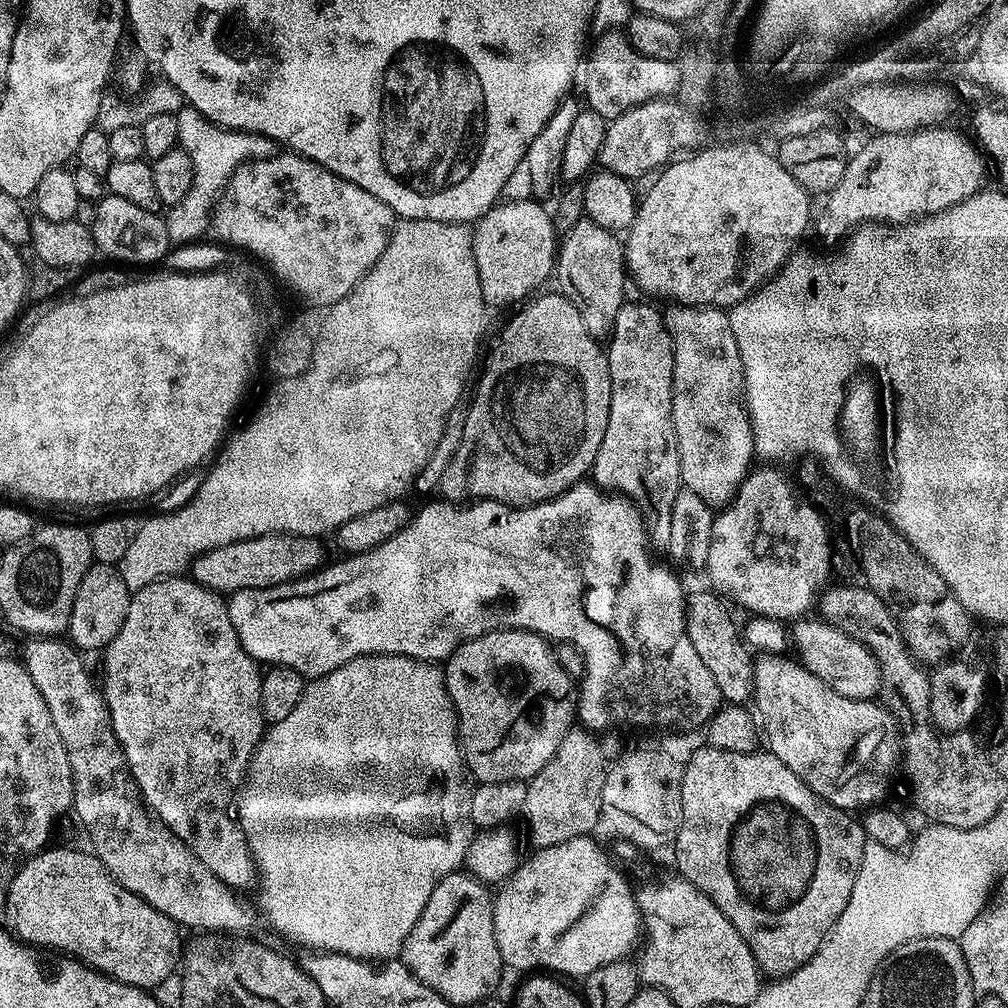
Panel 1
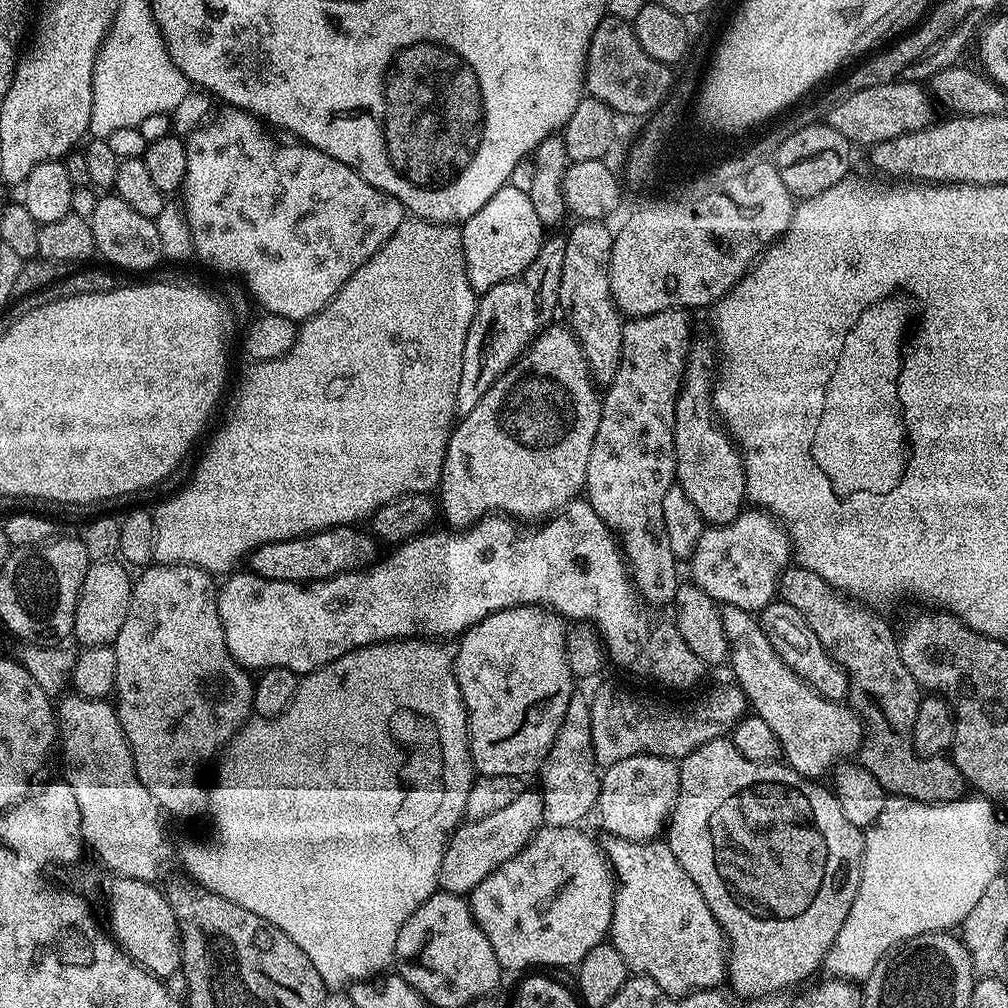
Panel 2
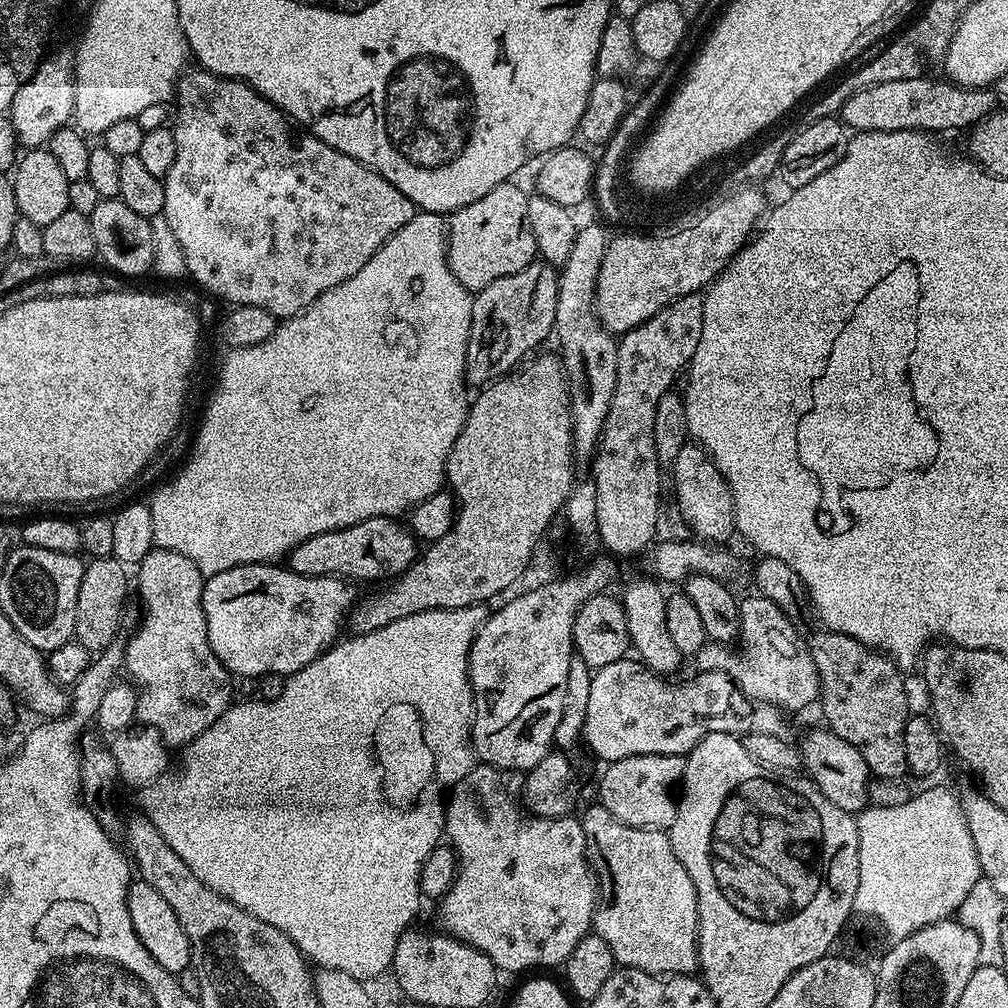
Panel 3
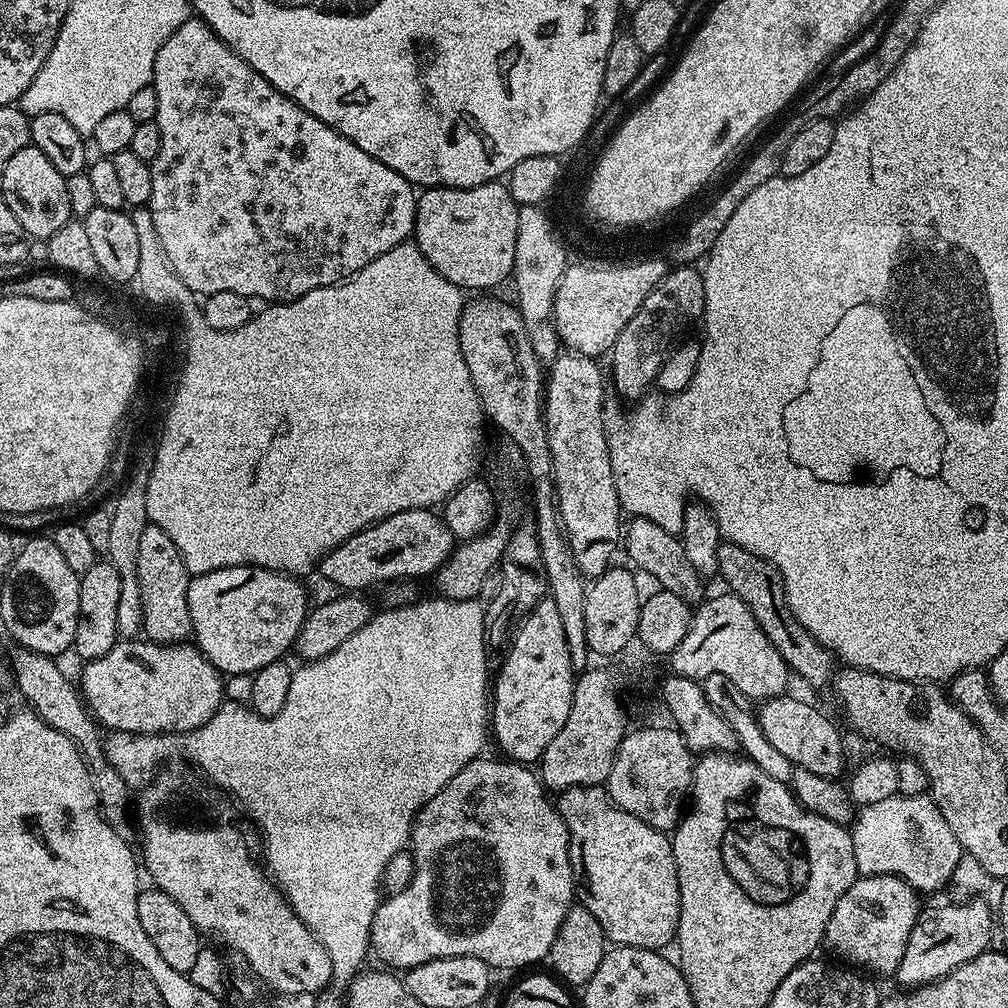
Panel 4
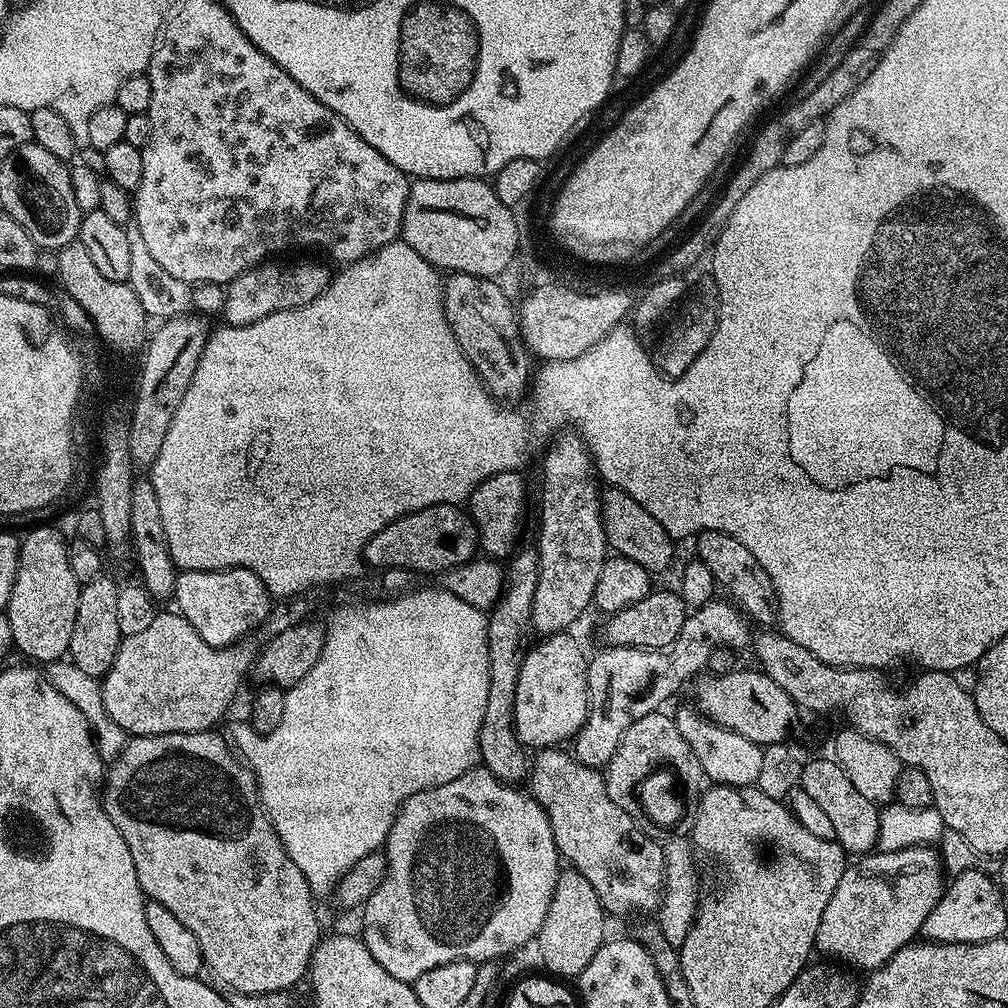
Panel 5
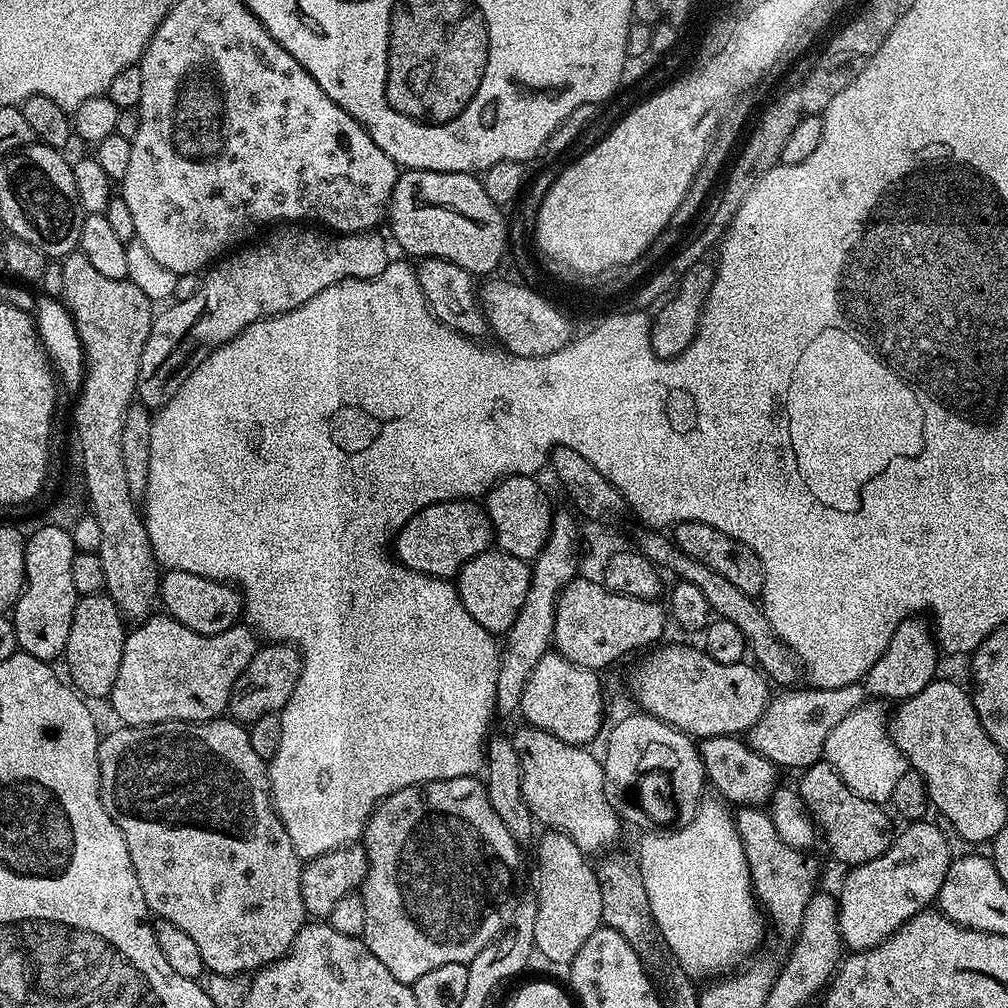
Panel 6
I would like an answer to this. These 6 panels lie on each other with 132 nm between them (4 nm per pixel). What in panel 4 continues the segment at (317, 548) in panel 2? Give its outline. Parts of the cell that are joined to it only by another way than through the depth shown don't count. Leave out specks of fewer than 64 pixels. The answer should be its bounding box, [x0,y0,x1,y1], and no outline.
[318,508,458,590]

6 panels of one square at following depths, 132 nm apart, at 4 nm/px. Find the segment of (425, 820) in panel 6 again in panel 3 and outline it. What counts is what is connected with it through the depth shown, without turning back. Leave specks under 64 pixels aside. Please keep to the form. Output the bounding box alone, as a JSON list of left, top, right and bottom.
[439,763,598,973]

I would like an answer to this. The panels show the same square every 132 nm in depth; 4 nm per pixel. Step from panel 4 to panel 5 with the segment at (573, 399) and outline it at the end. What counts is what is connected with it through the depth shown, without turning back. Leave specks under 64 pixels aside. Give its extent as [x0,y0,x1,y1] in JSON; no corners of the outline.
[531,430,610,637]

